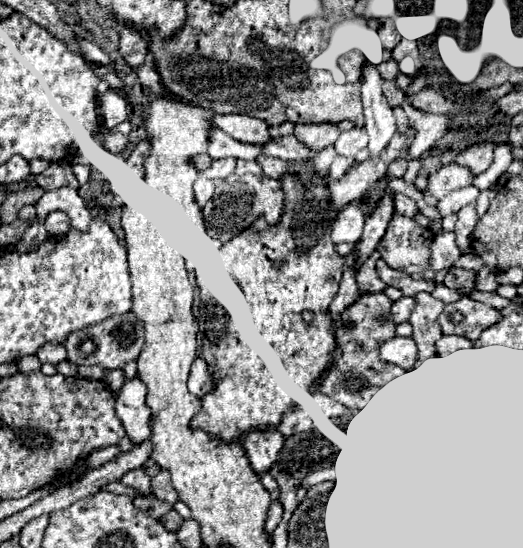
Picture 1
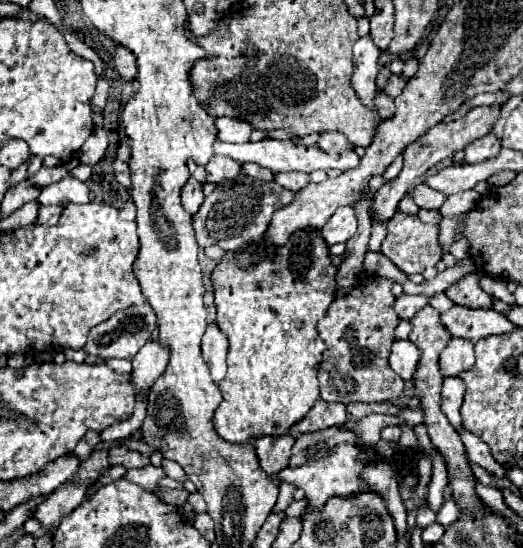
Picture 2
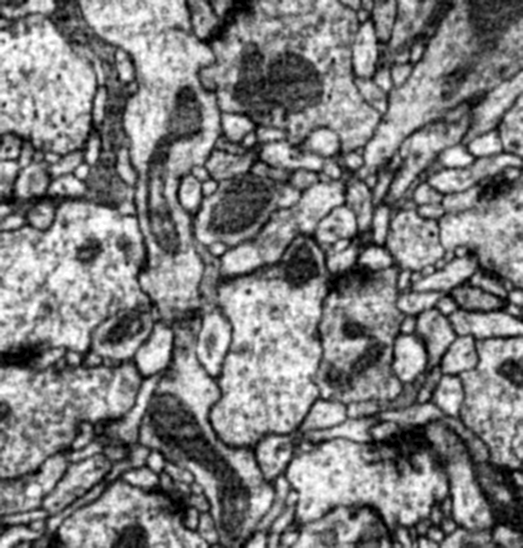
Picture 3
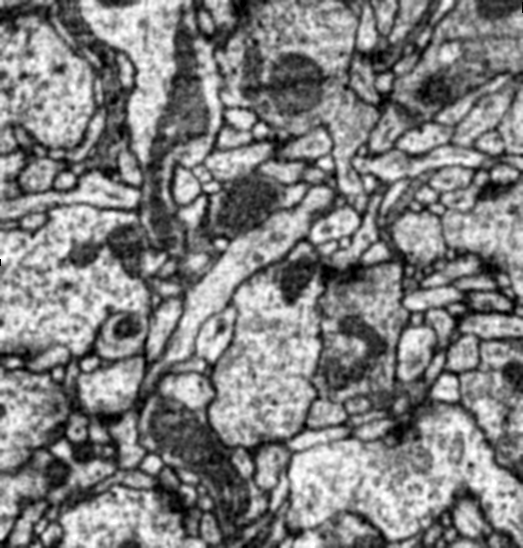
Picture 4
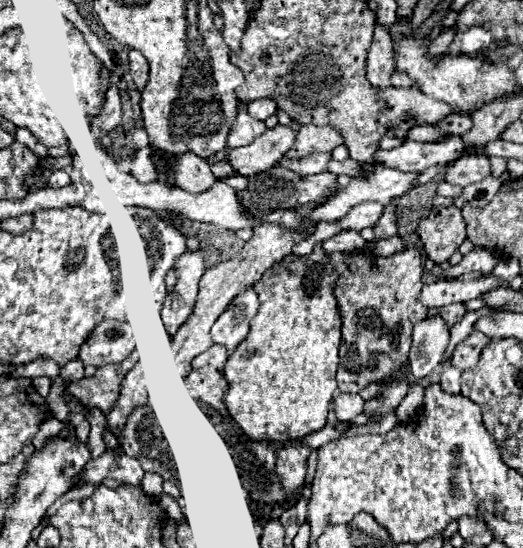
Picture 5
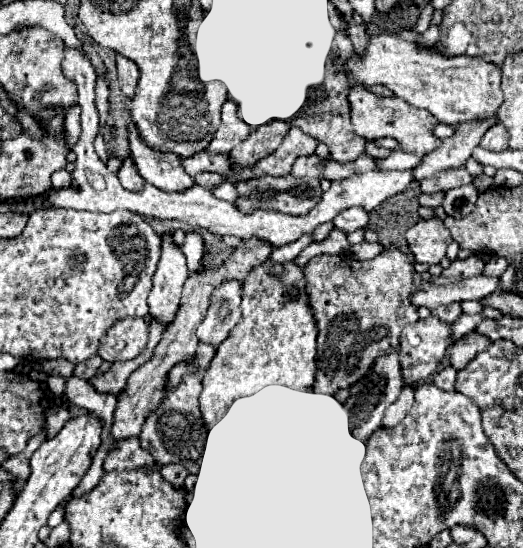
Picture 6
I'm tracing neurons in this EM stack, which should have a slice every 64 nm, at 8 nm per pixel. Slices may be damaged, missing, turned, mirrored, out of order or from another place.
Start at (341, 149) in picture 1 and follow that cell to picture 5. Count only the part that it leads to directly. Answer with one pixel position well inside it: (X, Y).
(310, 139)

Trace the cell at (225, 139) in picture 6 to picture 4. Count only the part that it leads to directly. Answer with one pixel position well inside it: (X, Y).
(228, 138)

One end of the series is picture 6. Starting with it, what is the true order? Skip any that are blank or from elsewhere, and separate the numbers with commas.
6, 5, 4, 3, 2, 1

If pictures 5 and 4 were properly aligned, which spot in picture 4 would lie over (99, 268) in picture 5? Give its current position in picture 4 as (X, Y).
(108, 265)

